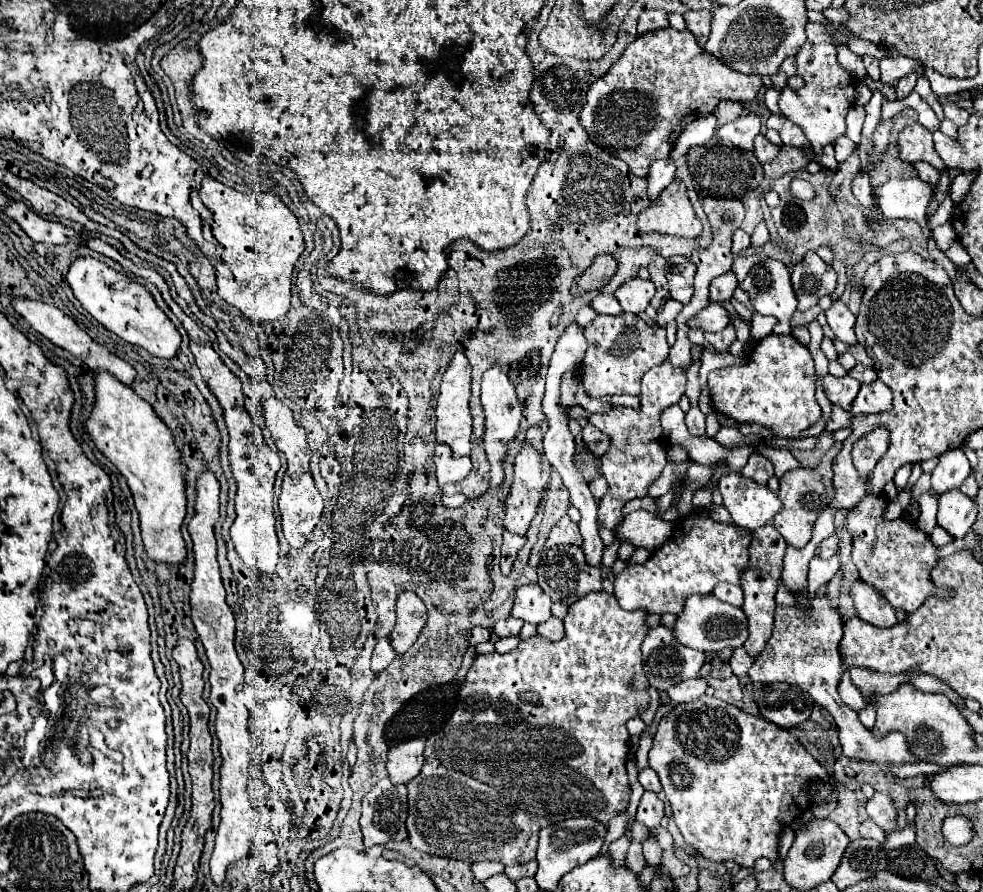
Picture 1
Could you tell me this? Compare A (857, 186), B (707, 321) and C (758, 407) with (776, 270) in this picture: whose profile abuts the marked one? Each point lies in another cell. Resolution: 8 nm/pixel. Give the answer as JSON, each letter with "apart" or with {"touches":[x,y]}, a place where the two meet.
{"A":"apart","B":"apart","C":{"touches":[781,335]}}

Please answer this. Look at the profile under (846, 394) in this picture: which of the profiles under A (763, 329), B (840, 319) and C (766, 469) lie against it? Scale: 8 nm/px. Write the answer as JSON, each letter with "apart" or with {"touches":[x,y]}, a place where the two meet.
{"A":"apart","B":"apart","C":"apart"}

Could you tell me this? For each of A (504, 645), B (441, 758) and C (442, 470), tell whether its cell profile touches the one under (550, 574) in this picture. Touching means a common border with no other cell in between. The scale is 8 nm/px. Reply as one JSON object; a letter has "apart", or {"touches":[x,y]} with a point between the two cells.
{"A":"apart","B":{"touches":[585,595]},"C":"apart"}

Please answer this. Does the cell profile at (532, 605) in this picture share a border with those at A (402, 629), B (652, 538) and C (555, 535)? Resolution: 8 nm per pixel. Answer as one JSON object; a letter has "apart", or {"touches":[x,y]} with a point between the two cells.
{"A":"apart","B":"apart","C":"apart"}

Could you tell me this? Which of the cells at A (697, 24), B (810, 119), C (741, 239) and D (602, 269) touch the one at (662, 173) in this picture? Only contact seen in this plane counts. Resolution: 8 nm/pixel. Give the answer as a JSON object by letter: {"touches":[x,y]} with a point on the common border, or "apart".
{"A":"apart","B":"apart","C":"apart","D":"apart"}

